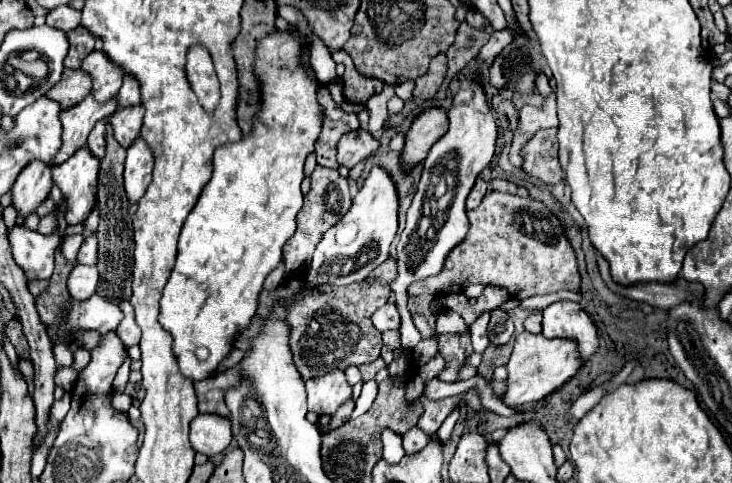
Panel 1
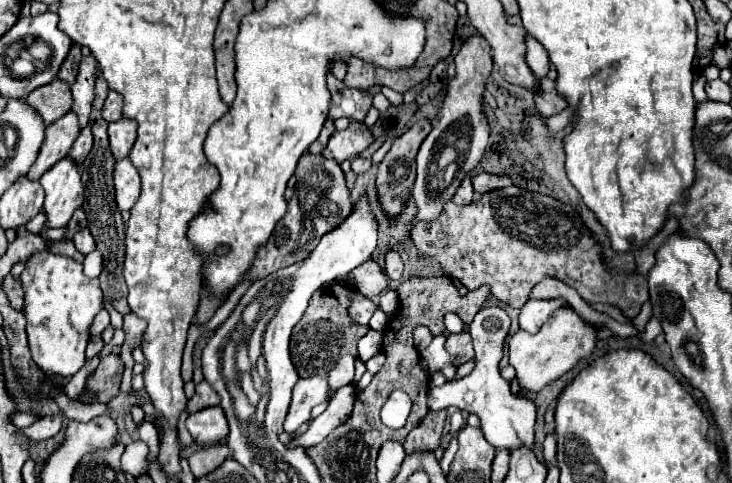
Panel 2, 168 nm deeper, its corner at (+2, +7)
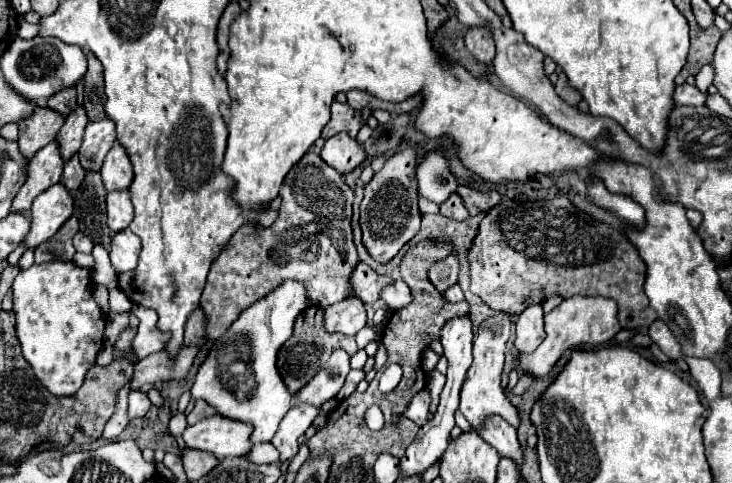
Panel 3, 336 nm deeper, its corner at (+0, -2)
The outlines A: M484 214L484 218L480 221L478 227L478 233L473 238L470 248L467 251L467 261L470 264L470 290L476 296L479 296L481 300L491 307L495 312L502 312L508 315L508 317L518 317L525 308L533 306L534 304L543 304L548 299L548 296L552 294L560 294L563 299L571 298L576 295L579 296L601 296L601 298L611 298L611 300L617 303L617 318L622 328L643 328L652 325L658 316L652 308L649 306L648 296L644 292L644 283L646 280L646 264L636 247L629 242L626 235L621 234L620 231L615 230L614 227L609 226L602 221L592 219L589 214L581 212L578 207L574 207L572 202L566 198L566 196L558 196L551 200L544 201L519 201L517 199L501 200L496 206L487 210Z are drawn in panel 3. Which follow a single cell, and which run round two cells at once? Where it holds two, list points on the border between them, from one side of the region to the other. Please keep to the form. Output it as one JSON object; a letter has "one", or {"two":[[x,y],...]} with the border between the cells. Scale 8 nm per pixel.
{"A":"one"}

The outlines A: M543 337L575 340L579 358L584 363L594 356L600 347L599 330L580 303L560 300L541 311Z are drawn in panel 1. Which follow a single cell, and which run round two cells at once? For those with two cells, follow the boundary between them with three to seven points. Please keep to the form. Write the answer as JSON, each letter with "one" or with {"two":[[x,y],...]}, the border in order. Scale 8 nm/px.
{"A":"one"}

